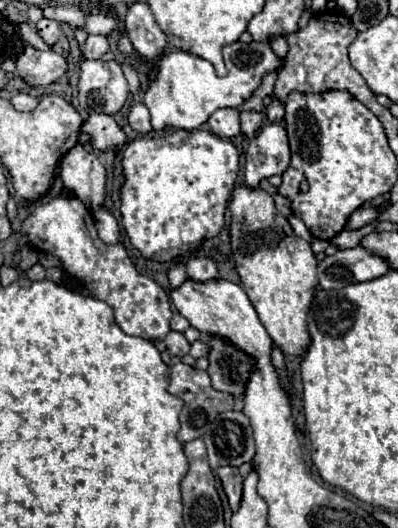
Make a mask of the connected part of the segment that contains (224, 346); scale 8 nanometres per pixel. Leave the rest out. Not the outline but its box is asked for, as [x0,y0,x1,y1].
[207,336,255,396]

